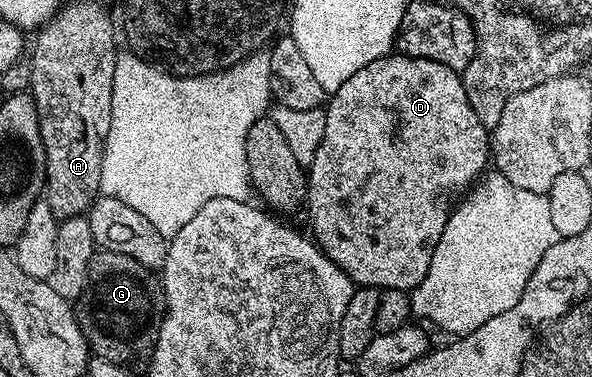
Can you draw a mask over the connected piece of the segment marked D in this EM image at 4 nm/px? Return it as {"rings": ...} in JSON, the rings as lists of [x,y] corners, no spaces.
{"rings":[[[389,53],[378,61],[370,61],[366,69],[358,69],[358,73],[354,73],[354,77],[346,81],[346,85],[331,92],[323,110],[326,113],[326,133],[322,133],[322,145],[318,145],[318,153],[314,153],[314,161],[306,169],[308,181],[306,208],[308,207],[308,219],[312,222],[311,238],[327,259],[334,261],[338,269],[342,269],[351,277],[353,284],[411,293],[420,284],[422,277],[426,277],[426,269],[430,269],[430,257],[434,257],[434,249],[448,223],[450,208],[453,206],[452,198],[462,194],[468,186],[469,190],[485,174],[484,166],[489,166],[489,128],[484,126],[478,113],[474,113],[474,105],[470,105],[470,97],[466,97],[461,72],[446,65],[438,65],[438,61],[399,53]]]}

